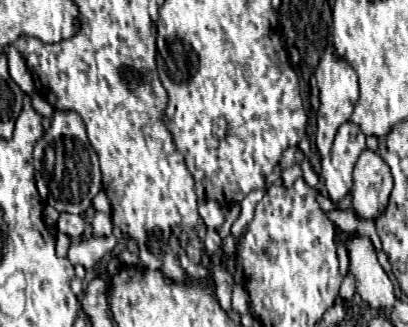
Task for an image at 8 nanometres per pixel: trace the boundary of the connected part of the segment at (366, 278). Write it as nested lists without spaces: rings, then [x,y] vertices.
[[[367,236],[353,238],[347,242],[349,252],[349,270],[355,274],[357,292],[371,308],[387,308],[387,286],[391,280],[377,262],[375,248]]]

